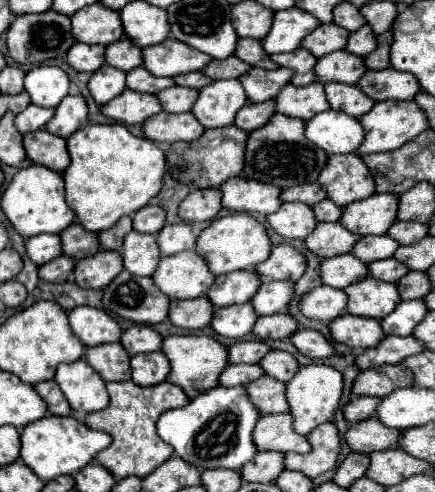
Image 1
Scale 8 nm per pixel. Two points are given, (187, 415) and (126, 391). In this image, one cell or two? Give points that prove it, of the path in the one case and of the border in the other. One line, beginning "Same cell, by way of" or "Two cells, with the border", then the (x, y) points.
Two cells, with the border (175, 455), (174, 448), (167, 442), (164, 442), (158, 434), (157, 421), (166, 410), (186, 406), (189, 399)

